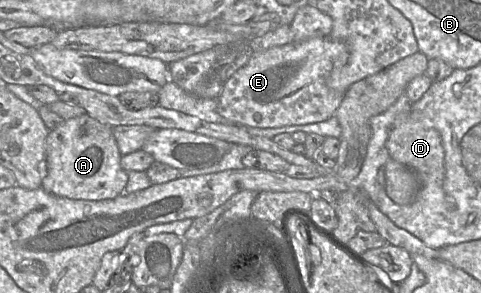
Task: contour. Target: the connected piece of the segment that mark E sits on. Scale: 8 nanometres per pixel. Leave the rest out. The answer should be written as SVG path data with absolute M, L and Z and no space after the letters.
M316 37L291 42L260 52L253 52L248 62L230 76L217 98L219 114L231 124L243 127L277 128L325 121L334 116L345 93L327 86L327 78L334 67L345 65L349 58L346 44L331 37Z

